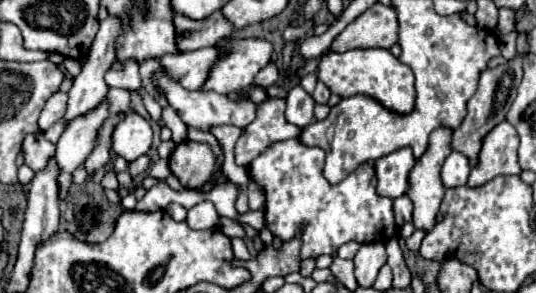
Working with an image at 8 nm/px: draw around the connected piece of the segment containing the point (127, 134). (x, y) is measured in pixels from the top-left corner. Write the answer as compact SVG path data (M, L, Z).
M127 112L127 116L115 126L111 134L111 150L127 162L133 162L139 156L147 154L151 138L153 132L149 122L137 112Z

